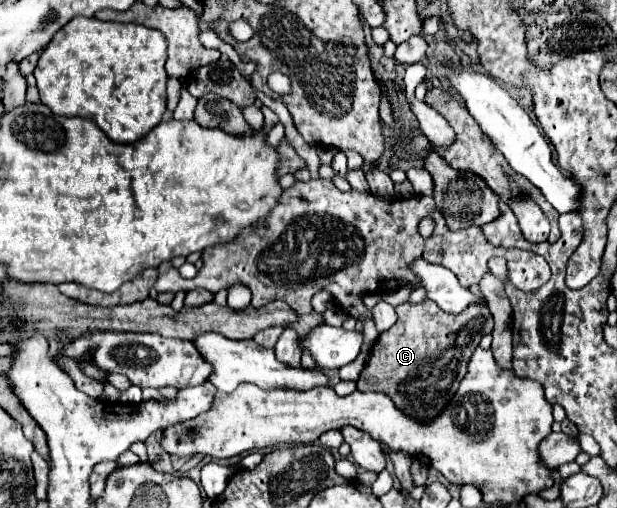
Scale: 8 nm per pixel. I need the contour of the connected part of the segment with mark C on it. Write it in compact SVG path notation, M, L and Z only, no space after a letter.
M426 299L422 303L404 303L400 307L396 307L398 313L398 321L384 331L376 345L370 351L370 359L368 365L364 367L356 389L358 391L388 391L388 397L394 401L394 405L406 413L408 417L420 421L420 423L430 423L432 419L436 419L438 415L442 415L442 411L446 409L446 405L452 401L462 377L466 375L466 365L470 361L470 355L474 353L474 349L478 347L482 335L492 331L492 317L488 307L480 307L480 305L470 305L470 309L464 309L458 315L450 315L444 313L434 301Z

